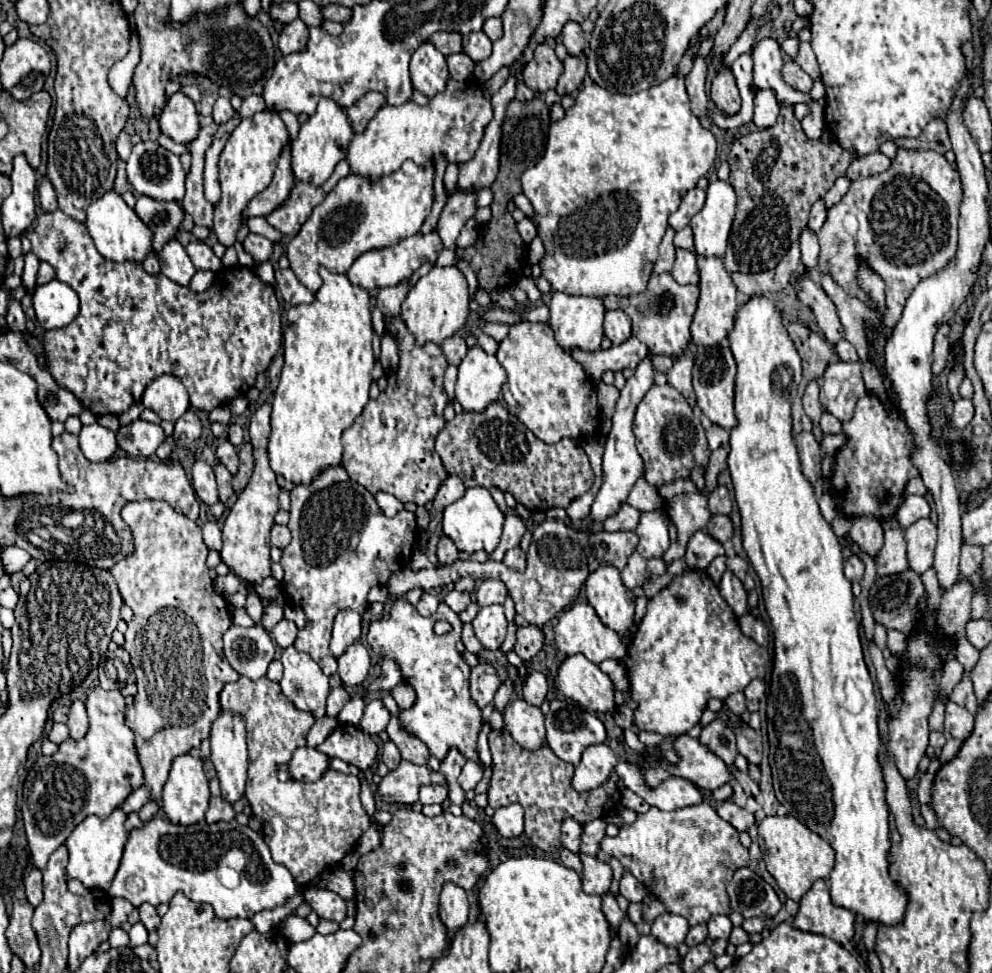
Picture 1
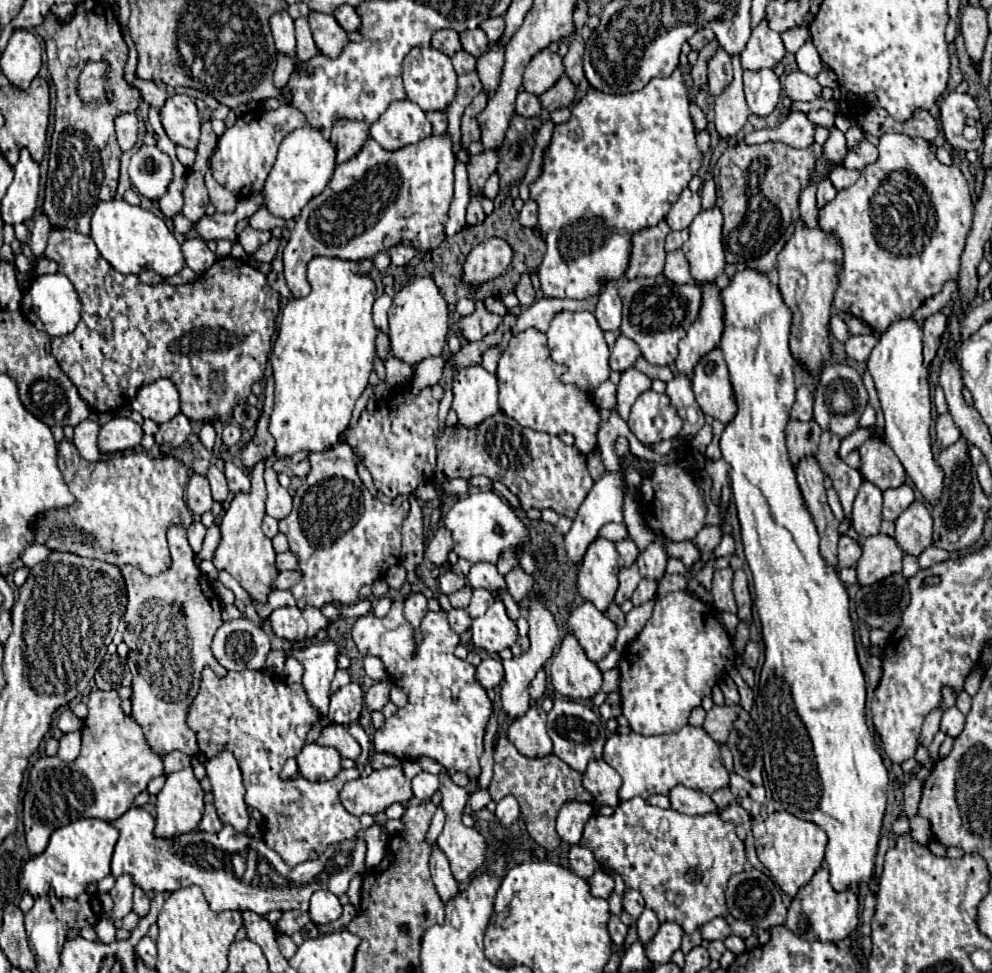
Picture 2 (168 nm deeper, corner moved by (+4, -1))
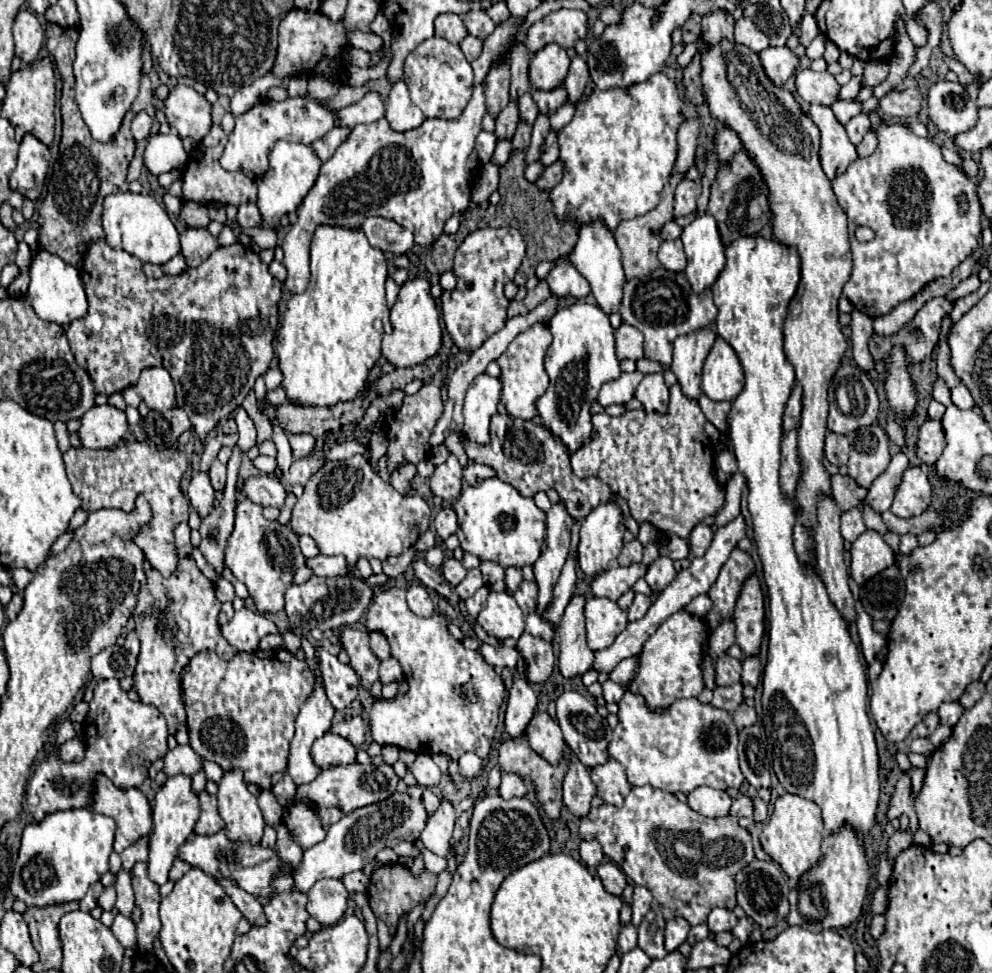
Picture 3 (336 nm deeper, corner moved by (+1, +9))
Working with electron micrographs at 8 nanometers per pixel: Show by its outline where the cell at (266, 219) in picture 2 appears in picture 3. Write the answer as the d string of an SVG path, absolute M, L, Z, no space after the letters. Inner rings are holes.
M212 124L208 138L202 140L198 144L198 148L192 152L192 158L188 160L186 172L184 172L184 188L182 188L182 198L184 200L192 200L192 202L200 202L200 204L210 204L214 202L222 202L222 204L246 204L246 202L256 202L256 182L250 180L248 176L244 176L242 172L224 172L218 164L220 152L224 150L226 144L226 134L222 130L220 124Z

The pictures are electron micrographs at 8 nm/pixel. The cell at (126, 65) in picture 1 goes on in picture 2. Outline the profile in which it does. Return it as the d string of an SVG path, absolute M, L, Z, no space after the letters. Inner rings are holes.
M121 114L115 120L115 130L117 130L117 140L121 150L131 150L137 144L137 116L135 114Z

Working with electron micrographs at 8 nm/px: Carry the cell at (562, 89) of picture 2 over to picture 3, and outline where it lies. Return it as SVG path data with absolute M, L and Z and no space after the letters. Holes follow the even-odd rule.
M558 86L554 90L536 90L534 100L542 114L552 114L558 106L562 106L568 100L568 92L564 86Z

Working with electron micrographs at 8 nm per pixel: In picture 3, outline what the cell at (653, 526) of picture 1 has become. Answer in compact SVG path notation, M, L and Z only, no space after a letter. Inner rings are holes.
M658 556L648 566L648 572L646 572L644 578L646 578L652 592L662 592L672 582L672 576L676 576L672 560L668 556Z

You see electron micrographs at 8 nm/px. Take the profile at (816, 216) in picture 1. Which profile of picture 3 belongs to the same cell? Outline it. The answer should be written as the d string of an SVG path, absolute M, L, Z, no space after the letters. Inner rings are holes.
M810 104L808 116L822 132L822 148L820 148L820 164L828 180L844 174L848 164L856 160L856 148L850 144L846 130L838 124L832 110L828 106Z

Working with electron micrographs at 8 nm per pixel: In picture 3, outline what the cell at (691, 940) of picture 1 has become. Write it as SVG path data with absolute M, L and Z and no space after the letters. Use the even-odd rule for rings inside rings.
M698 924L698 926L694 926L694 928L690 930L690 934L688 934L688 944L692 946L692 944L696 944L696 942L708 938L708 936L710 936L708 926L706 926L706 924Z

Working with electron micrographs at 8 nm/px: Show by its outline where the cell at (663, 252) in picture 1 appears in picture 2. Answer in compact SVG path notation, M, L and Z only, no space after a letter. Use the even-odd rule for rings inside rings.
M665 220L657 226L639 230L631 236L631 254L625 278L633 280L639 276L659 276L665 264L665 238L671 232Z

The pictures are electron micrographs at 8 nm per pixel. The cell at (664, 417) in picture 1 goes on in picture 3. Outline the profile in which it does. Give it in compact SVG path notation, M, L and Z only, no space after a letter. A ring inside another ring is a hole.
M648 374L636 388L636 400L642 402L646 412L668 412L668 386L664 384L662 374Z

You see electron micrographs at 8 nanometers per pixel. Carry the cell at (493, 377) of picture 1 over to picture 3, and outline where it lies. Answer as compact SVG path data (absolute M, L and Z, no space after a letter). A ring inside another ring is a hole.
M486 372L476 376L466 390L464 396L464 436L478 444L486 444L490 440L488 426L490 418L496 414L500 400L502 384L498 378L488 376Z

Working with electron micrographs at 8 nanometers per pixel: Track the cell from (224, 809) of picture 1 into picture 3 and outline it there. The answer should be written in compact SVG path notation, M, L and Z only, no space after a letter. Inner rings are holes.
M206 790L200 792L200 818L198 818L198 824L194 828L196 834L216 834L218 830L224 828L224 820L218 816L218 810L216 810L216 796L210 796Z

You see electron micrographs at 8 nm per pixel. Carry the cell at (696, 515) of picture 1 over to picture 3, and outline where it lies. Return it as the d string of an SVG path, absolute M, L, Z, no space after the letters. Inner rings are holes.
M674 384L670 386L670 402L680 402L676 420L640 416L640 410L618 418L592 416L592 438L570 454L570 462L576 476L596 476L626 498L636 522L650 522L658 530L688 538L698 522L724 506L724 488L712 476L712 444L704 434L706 418L698 400L684 396L680 384Z

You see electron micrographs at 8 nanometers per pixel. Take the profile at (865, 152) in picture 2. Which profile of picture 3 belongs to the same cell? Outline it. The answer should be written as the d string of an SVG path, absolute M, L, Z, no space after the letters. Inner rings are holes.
M858 114L858 116L854 116L854 118L846 124L846 134L848 134L850 142L852 142L854 146L858 146L858 144L862 142L864 134L870 132L870 128L872 128L870 118L864 116L864 114Z

